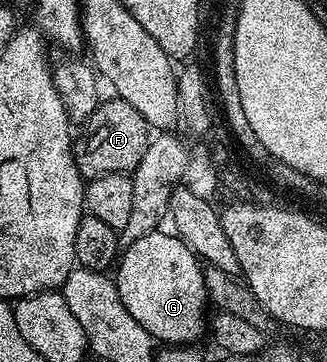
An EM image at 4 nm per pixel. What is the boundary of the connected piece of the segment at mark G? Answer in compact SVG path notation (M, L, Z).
M176 233L140 236L120 255L115 281L124 308L158 343L187 346L207 330L205 271L193 249Z

